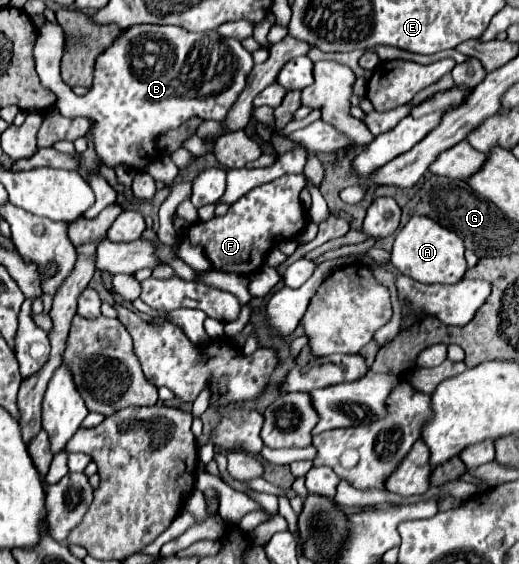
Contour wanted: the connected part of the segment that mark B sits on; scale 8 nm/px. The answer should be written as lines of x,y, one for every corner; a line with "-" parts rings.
47,21
39,29
39,37
33,47
37,75
41,83
57,95
57,109
63,117
73,119
85,115
95,121
91,129
95,151
109,167
129,165
133,169
145,169
159,155
155,149
155,137
169,129
177,129
193,115
201,119
223,121
231,105
237,101
237,95
245,89
247,75
253,69
251,53
243,49
237,39
221,37
217,31
189,33
183,27
173,25
135,25
123,31
123,35
96,59
93,89
85,97
79,97
59,77
59,63
65,51
65,43
65,31
59,23

